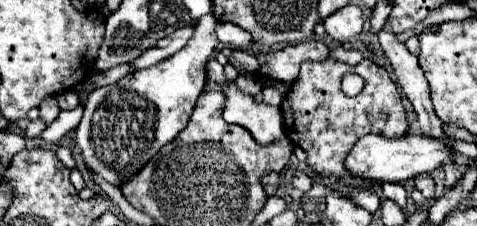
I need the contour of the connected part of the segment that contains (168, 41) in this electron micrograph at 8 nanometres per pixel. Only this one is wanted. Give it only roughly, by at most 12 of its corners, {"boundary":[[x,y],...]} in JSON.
{"boundary":[[182,27],[162,37],[130,65],[152,67],[172,57],[188,43],[192,27]]}

